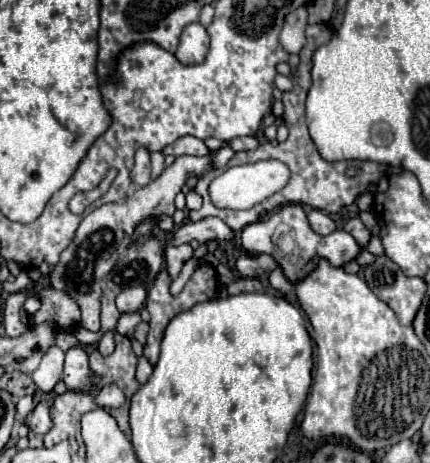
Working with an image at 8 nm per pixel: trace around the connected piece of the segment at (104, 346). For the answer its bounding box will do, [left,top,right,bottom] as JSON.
[98,331,114,355]

